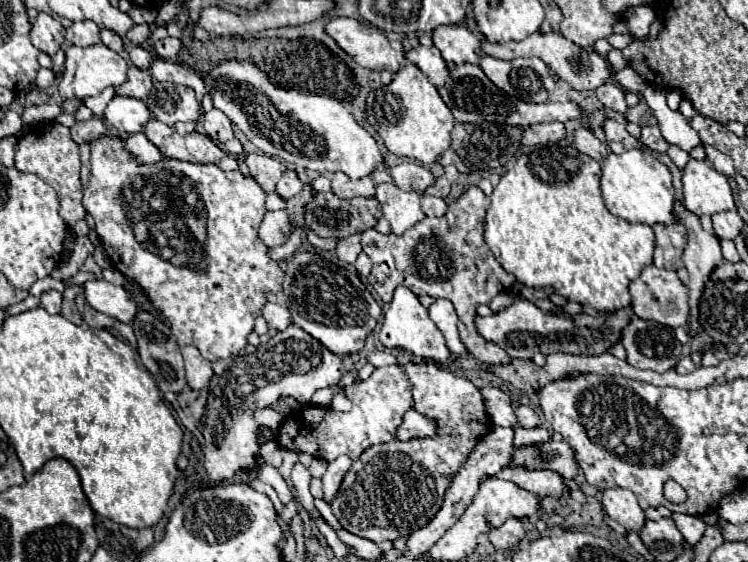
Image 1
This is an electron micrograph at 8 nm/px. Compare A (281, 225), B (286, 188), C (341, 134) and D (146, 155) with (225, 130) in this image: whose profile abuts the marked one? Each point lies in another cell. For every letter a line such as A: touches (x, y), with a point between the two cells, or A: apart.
A: apart
B: apart
C: touches (224, 113)
D: apart

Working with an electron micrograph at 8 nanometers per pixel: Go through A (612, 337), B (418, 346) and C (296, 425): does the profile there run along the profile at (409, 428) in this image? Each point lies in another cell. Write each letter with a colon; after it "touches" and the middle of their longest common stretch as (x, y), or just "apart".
A: apart
B: apart
C: touches (401, 421)

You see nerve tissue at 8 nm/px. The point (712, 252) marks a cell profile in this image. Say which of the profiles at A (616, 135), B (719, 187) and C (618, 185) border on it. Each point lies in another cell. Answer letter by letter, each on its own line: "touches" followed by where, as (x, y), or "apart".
A: apart
B: touches (690, 211)
C: touches (673, 210)

